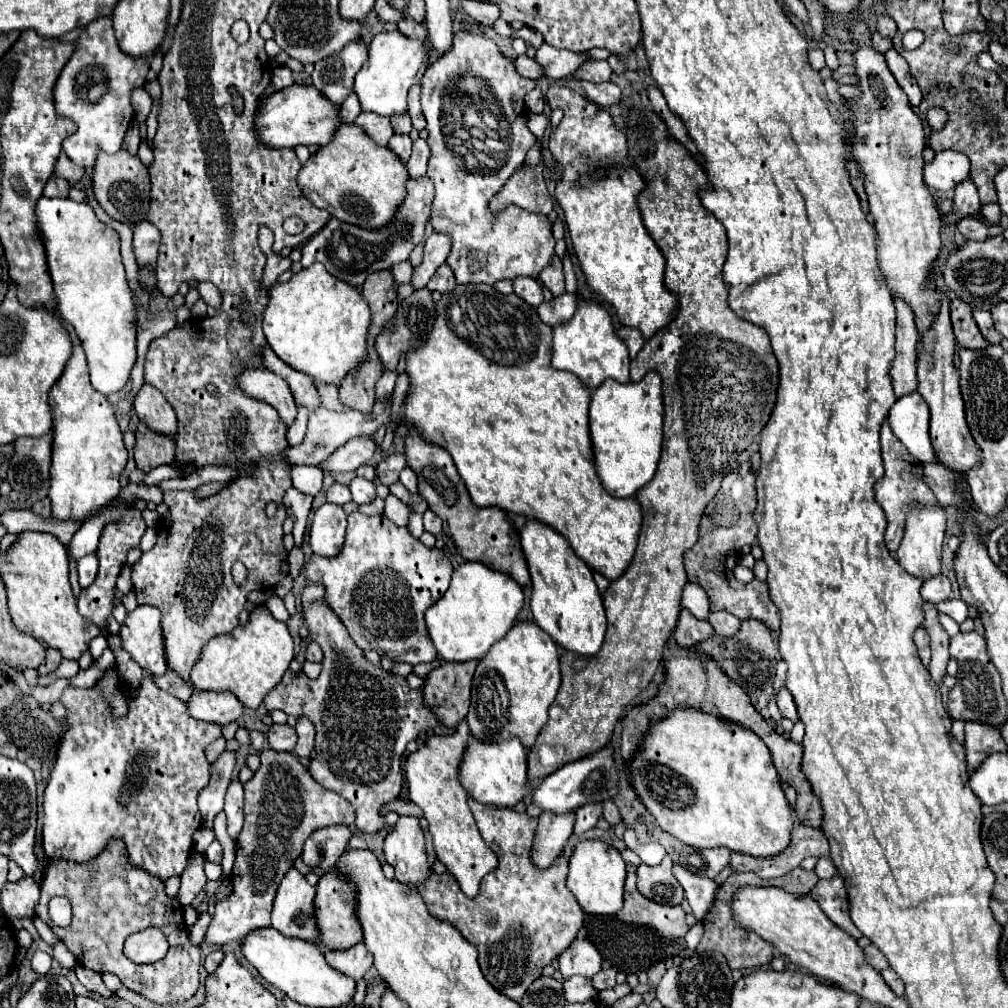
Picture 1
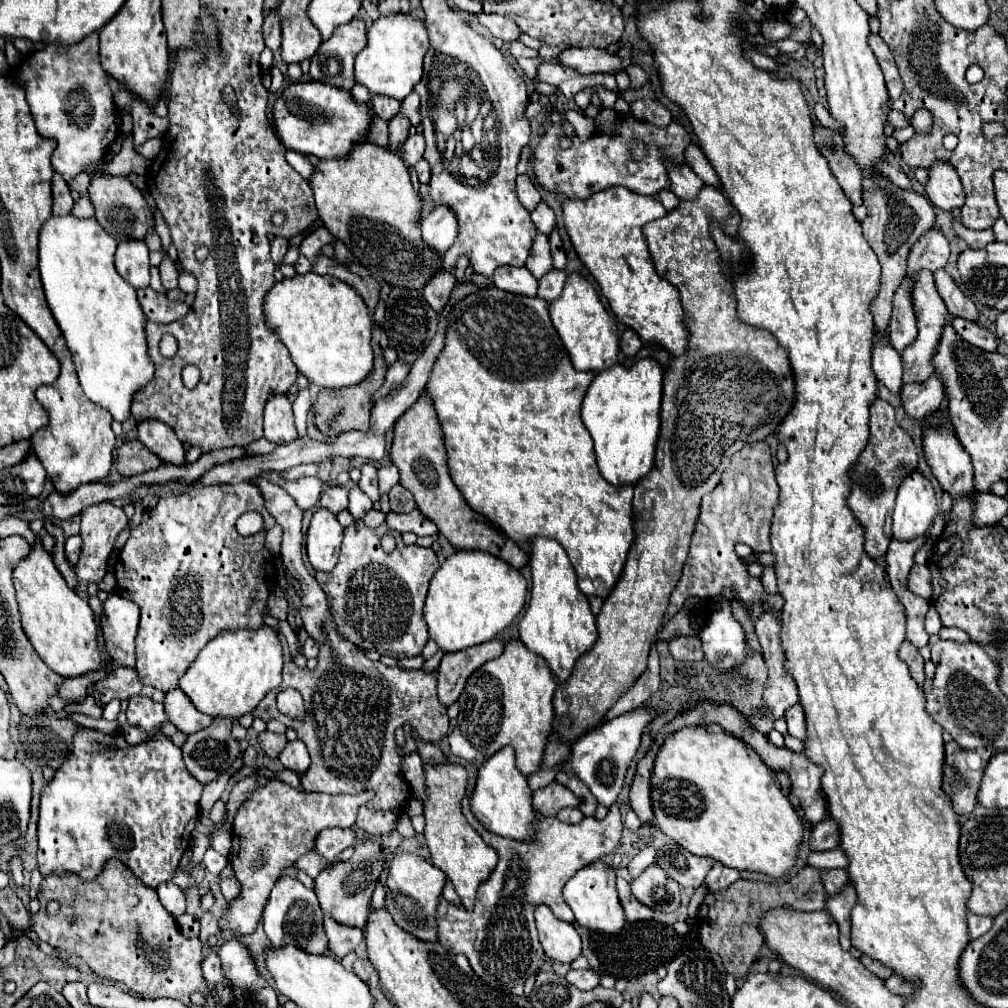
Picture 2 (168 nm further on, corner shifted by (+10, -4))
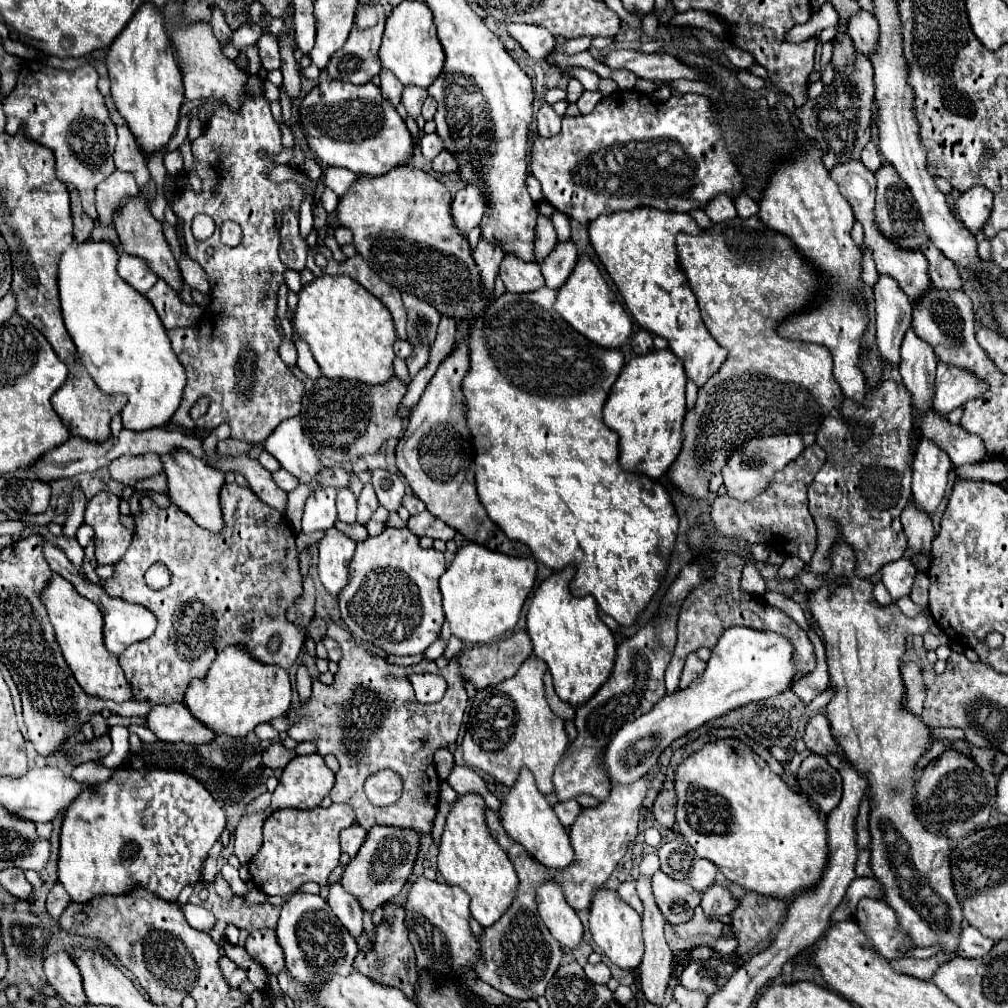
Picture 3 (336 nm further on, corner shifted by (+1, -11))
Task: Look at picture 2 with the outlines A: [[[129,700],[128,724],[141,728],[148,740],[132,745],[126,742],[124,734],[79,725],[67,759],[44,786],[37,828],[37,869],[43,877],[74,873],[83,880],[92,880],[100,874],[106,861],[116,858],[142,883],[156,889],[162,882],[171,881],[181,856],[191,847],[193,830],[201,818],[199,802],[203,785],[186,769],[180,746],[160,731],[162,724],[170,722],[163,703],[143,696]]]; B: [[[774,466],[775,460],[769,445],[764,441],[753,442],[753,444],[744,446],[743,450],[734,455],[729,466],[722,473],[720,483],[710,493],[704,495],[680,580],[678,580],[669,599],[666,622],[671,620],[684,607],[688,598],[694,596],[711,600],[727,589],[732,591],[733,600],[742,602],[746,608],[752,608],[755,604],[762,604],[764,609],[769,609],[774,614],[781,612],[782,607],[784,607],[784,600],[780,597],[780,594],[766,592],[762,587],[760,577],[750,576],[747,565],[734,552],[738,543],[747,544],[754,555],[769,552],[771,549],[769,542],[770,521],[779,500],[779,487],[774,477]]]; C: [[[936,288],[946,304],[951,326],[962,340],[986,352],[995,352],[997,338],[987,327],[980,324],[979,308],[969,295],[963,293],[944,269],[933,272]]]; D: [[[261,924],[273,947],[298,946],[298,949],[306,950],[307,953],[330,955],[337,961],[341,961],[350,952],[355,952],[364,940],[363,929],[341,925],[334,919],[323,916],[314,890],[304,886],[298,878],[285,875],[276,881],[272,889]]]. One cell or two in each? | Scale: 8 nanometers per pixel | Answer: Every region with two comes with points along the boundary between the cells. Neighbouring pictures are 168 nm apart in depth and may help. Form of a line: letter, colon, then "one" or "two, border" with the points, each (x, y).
A: one
B: one
C: two, border (950, 316), (964, 317), (979, 323)
D: two, border (324, 916), (322, 926), (327, 954)

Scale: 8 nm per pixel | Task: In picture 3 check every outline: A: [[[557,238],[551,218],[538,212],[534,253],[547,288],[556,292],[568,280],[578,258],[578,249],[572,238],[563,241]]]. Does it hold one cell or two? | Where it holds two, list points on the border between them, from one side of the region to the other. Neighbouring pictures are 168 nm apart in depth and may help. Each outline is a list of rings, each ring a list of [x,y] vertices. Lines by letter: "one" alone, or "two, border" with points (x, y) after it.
A: two, border (557, 240), (542, 261), (542, 264)

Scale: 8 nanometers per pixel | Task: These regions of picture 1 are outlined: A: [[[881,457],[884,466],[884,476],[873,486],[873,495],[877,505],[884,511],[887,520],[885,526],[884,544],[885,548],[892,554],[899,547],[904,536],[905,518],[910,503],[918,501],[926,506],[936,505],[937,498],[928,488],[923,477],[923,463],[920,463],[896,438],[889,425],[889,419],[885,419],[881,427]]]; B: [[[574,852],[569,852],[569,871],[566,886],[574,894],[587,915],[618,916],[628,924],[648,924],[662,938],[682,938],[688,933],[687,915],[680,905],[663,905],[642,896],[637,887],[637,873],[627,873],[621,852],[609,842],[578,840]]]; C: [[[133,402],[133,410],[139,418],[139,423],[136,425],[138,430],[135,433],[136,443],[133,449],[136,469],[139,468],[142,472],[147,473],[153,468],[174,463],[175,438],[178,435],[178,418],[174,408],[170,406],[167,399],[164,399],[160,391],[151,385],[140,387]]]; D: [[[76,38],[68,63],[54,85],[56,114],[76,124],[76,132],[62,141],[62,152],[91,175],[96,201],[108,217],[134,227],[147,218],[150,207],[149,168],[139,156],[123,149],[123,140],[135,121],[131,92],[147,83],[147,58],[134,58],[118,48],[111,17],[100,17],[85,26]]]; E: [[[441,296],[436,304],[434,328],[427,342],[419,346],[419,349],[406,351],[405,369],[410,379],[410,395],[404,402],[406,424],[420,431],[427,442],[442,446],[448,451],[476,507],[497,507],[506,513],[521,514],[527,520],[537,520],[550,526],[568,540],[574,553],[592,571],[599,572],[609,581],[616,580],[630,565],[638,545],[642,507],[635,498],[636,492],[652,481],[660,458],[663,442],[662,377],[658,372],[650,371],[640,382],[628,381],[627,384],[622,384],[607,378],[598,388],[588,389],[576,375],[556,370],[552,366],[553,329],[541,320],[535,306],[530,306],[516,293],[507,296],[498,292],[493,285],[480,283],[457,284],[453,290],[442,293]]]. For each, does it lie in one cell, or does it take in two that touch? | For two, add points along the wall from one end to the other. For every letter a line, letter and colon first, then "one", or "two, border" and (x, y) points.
A: one
B: two, border (627, 873), (624, 880), (622, 907), (615, 914)
C: two, border (139, 422), (143, 422), (151, 430), (163, 434), (174, 441)
D: two, border (122, 149), (118, 149), (111, 154), (101, 151), (93, 163), (91, 173)
E: two, border (592, 390), (588, 406), (588, 424), (595, 471), (608, 492), (617, 497), (634, 496)

